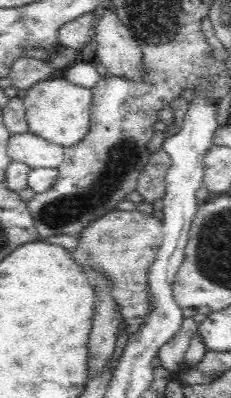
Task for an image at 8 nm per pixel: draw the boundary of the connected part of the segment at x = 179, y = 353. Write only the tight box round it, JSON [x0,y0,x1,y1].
[157,319,197,372]

